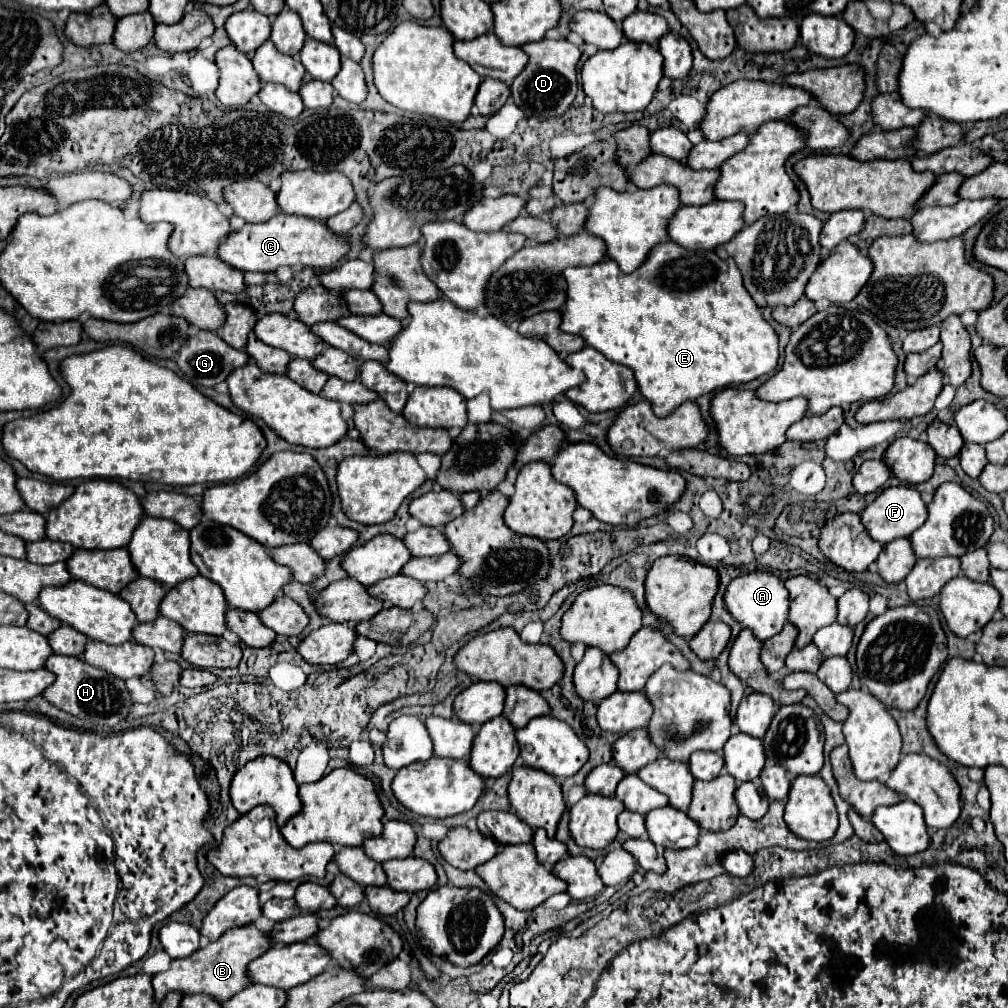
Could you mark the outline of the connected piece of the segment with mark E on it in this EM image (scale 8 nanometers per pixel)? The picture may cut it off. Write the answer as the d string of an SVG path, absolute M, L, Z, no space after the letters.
M666 241L664 245L658 245L652 251L652 257L640 269L636 269L636 273L632 273L632 275L622 273L618 269L616 261L606 257L600 263L590 265L590 267L568 267L568 269L564 269L564 277L566 277L566 283L568 283L568 291L566 291L568 297L566 297L560 329L564 333L574 333L574 335L584 337L586 345L598 349L610 361L616 361L616 363L622 363L622 365L634 369L634 375L636 375L636 381L638 381L638 389L652 403L652 409L654 409L654 413L658 417L666 417L676 407L680 407L684 401L694 401L700 395L710 393L714 389L722 389L722 387L728 387L728 385L734 385L734 383L748 383L748 381L752 381L752 379L756 379L756 377L760 377L764 373L770 373L778 365L780 353L778 353L778 335L776 335L774 327L762 317L758 305L754 303L754 299L744 289L742 273L738 269L738 265L732 259L726 259L726 261L720 259L714 251L688 251L682 245L674 243L674 241Z

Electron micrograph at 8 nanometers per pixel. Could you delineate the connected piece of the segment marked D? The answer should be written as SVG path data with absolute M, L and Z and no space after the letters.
M542 39L536 43L522 45L522 51L528 55L528 65L510 85L510 97L514 105L518 105L528 119L546 121L552 117L564 115L564 111L572 105L578 83L576 83L576 65L580 59L580 49L566 39Z

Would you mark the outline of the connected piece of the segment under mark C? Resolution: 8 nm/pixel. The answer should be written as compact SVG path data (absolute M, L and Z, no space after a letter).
M278 213L268 223L256 223L256 225L246 223L240 231L232 231L230 237L222 241L216 253L222 257L222 261L226 261L228 265L240 271L270 273L282 265L328 269L328 267L334 267L348 251L350 251L348 237L332 231L324 221Z

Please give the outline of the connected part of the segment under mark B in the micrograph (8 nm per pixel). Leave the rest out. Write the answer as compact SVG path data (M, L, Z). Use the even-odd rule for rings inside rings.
M252 923L246 927L234 927L220 935L220 939L206 943L198 951L192 953L192 957L174 959L168 971L152 975L154 985L154 999L156 1003L164 1001L170 991L180 991L182 995L194 995L194 993L206 993L208 997L224 1003L236 991L240 991L244 985L244 969L248 967L248 961L260 957L268 949L268 937L260 933Z

